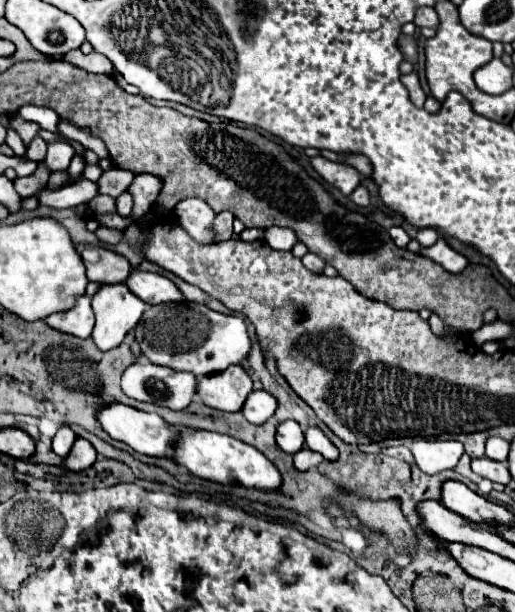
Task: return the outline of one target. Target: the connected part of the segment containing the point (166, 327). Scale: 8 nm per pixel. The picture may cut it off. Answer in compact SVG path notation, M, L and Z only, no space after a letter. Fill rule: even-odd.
M162 303L148 305L134 329L140 351L154 365L174 371L190 371L196 377L214 375L230 365L242 365L250 355L250 335L246 323L238 315L222 315L200 303Z

